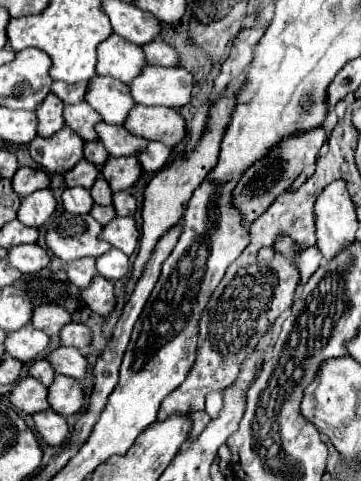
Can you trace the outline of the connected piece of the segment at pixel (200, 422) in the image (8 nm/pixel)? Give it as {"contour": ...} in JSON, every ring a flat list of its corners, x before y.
{"contour":[[191,412,189,416,191,416,191,420,193,420,193,430,191,430,191,436,189,436,189,442,191,442,191,440,195,440,195,438,201,434,201,430,207,426,209,414,207,414,207,412]]}

